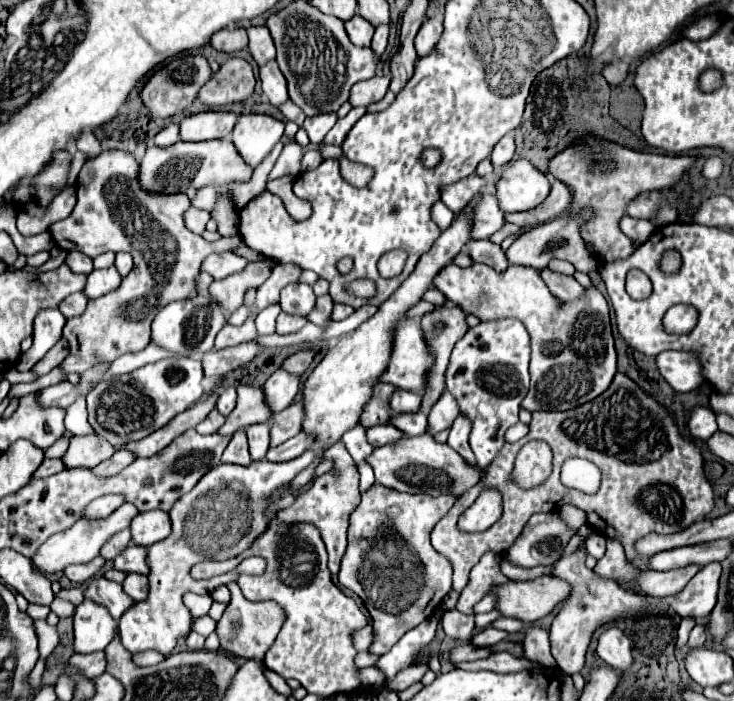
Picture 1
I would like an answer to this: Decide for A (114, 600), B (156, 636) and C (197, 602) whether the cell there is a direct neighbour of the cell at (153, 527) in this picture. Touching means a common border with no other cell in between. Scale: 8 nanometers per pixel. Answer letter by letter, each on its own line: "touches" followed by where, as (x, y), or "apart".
A: apart
B: touches (164, 537)
C: apart

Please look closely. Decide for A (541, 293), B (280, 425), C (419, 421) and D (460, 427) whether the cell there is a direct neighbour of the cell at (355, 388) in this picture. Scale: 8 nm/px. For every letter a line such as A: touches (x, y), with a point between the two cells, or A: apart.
A: touches (439, 272)
B: touches (302, 415)
C: apart
D: apart

